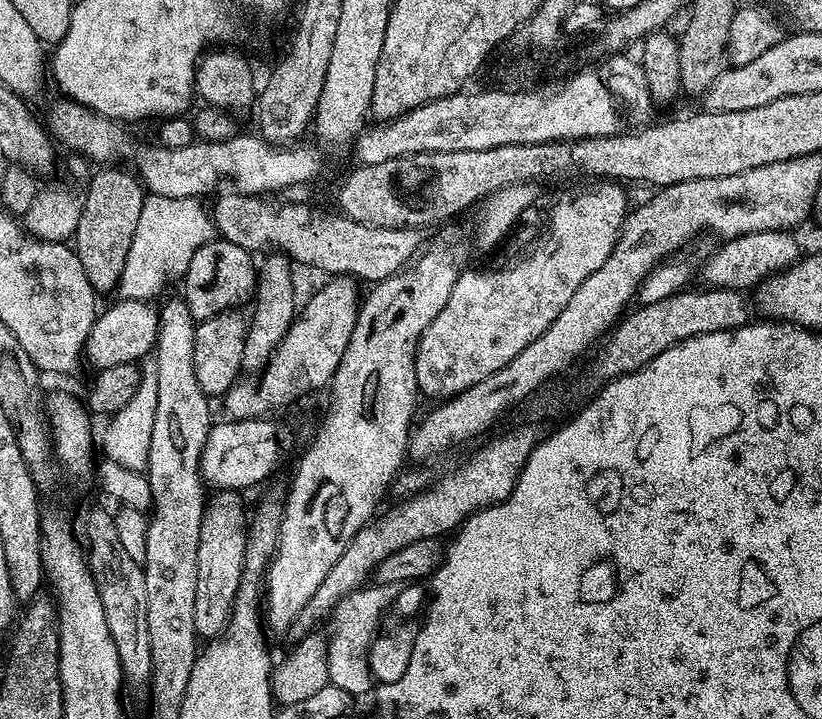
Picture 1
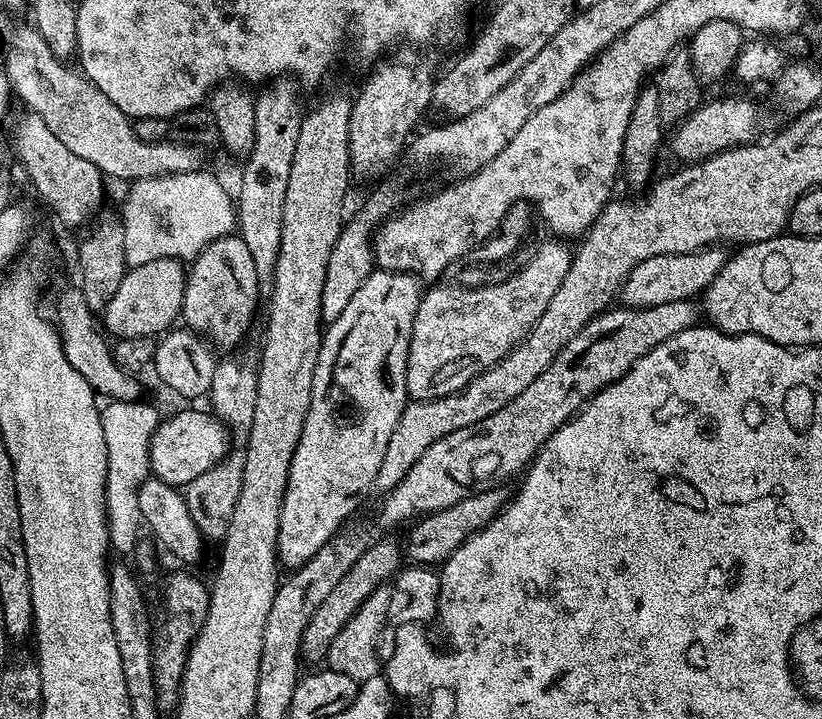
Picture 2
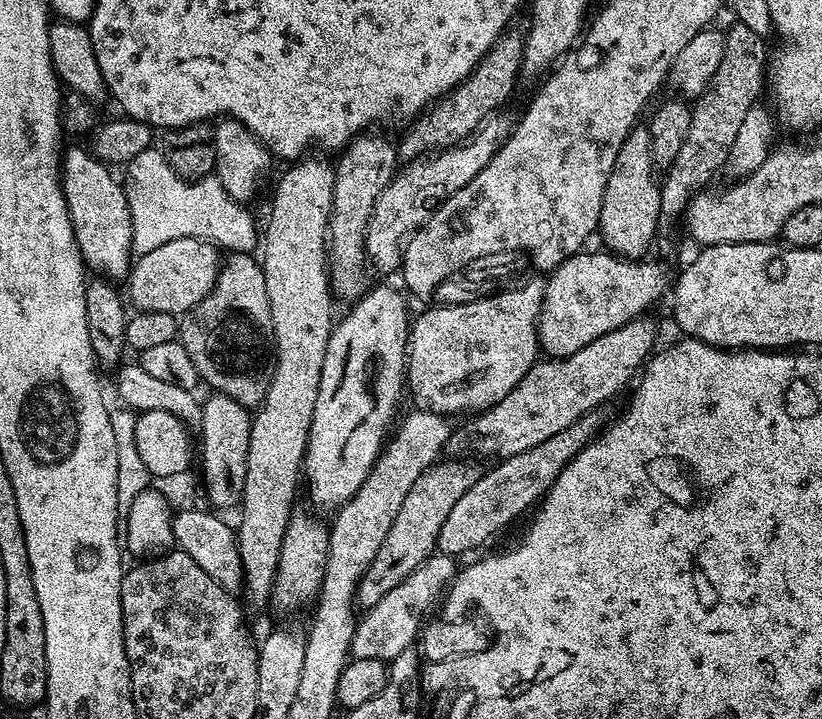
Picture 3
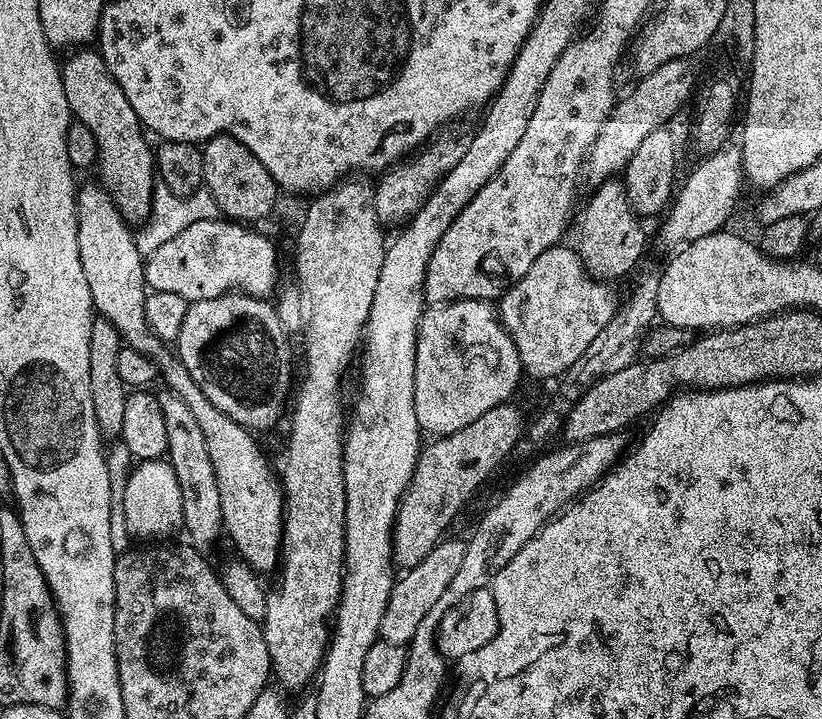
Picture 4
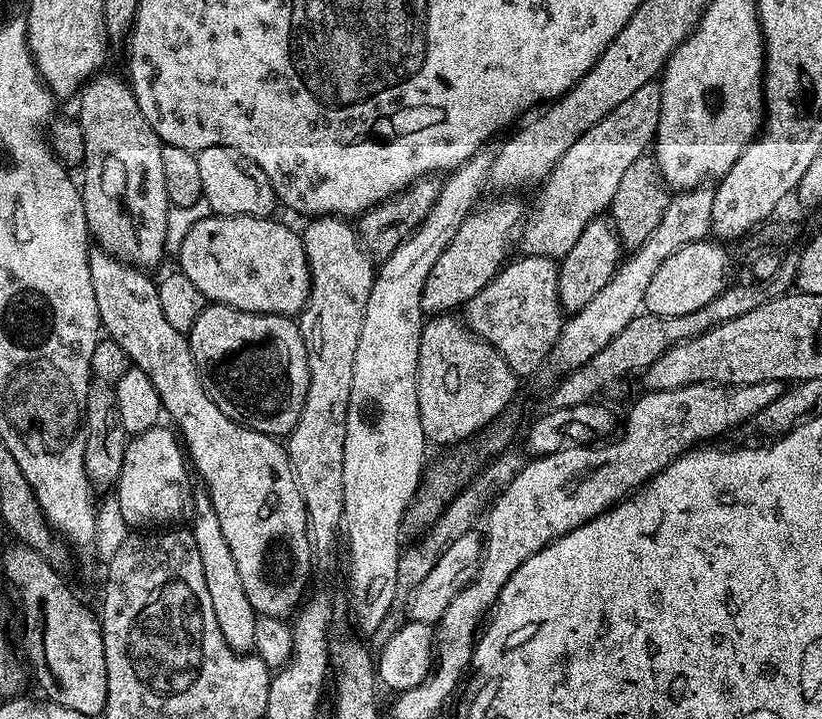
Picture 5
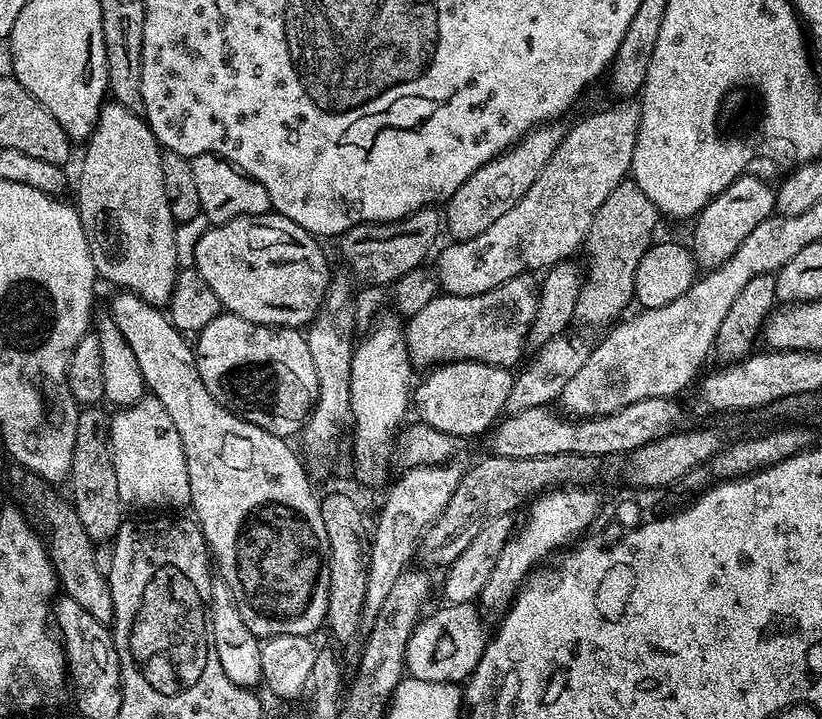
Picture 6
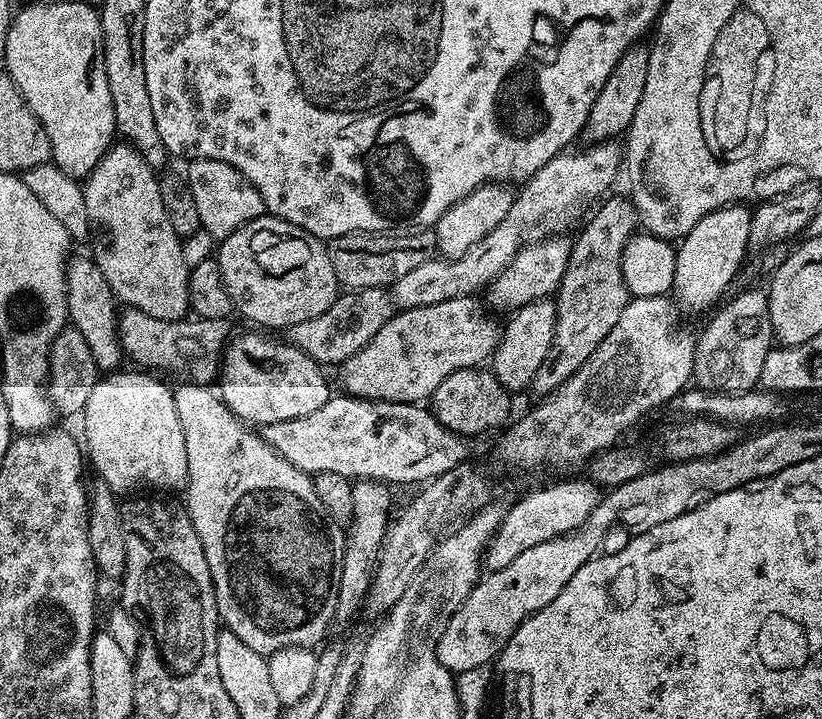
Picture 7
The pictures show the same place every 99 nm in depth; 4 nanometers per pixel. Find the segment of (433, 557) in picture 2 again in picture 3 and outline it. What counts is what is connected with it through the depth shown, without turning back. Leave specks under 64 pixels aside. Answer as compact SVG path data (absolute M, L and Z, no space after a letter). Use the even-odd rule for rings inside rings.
M590 411L578 418L561 433L534 446L534 450L526 450L505 460L493 463L488 473L477 475L474 486L458 498L454 510L446 518L442 526L442 534L438 534L437 549L441 553L455 558L461 558L475 548L483 546L487 540L492 540L507 524L512 524L528 507L531 509L551 488L558 474L577 454L595 440L602 431L599 411Z

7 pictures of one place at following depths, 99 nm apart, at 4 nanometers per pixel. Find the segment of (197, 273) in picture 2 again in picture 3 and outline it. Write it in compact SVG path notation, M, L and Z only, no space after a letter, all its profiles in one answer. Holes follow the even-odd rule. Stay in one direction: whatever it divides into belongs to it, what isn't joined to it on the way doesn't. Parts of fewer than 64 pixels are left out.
M246 252L229 255L221 263L210 294L206 294L198 306L183 313L178 324L178 339L190 356L197 377L203 383L205 380L213 393L228 396L249 410L259 408L270 390L273 338L264 269L255 255Z

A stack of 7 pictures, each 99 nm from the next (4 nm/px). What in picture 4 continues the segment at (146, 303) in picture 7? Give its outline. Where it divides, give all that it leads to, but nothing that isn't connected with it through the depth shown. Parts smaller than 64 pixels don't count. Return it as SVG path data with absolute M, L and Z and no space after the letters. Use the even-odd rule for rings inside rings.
M84 46L68 61L63 61L60 77L66 90L66 102L73 117L90 129L96 143L95 171L100 171L99 183L108 191L108 197L122 214L122 218L132 226L143 225L152 209L152 191L158 187L154 148L140 123L134 106L126 99L122 86L110 74L106 62L99 51L92 46Z

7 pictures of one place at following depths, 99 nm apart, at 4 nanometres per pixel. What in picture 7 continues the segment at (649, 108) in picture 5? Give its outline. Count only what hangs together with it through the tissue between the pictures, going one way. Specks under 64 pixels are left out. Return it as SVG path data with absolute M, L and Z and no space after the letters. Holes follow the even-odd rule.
M616 142L594 144L581 147L581 152L565 150L554 158L550 158L550 162L546 162L546 166L542 166L542 170L538 170L538 174L531 176L521 187L524 189L516 192L516 201L510 206L510 214L506 214L506 218L502 218L502 222L498 222L496 229L490 234L486 234L486 238L482 238L482 242L474 242L474 246L470 246L470 250L466 250L466 254L462 254L462 258L427 260L422 262L422 266L410 270L410 274L405 274L402 278L398 278L398 282L391 284L390 295L395 307L403 310L418 306L434 306L434 302L450 302L450 298L462 298L487 289L493 280L500 277L502 270L506 270L506 266L510 266L510 262L520 253L525 244L539 241L541 237L544 238L551 234L563 233L560 232L563 228L568 228L576 219L578 219L577 221L581 219L580 214L587 206L588 200L594 199L595 196L603 197L609 191L607 188L615 182L616 175L619 172L621 175L622 172L622 148L621 145L620 148L618 145L619 143Z

